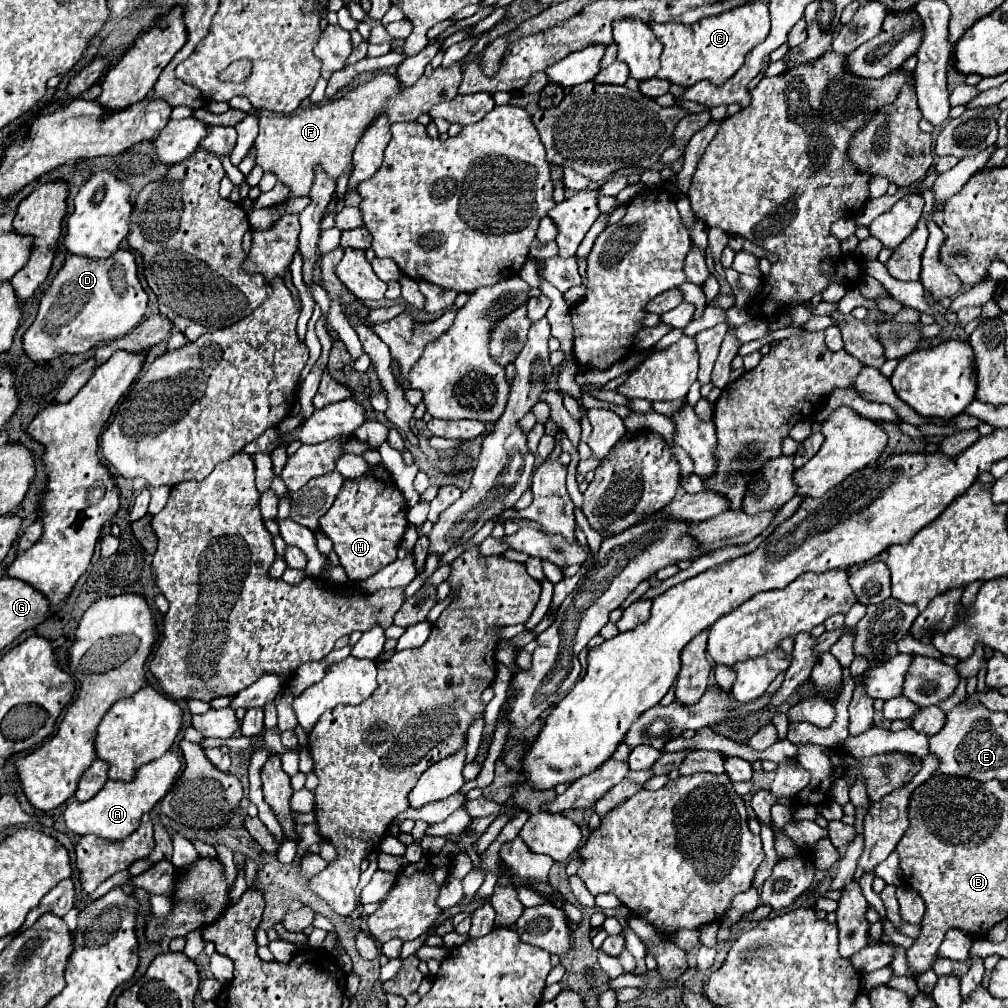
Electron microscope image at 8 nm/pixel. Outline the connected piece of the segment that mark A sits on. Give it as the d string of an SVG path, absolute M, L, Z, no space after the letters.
M168 750L162 758L156 758L142 768L136 770L136 776L132 782L122 782L122 780L108 780L104 788L90 800L86 802L72 802L64 810L64 820L66 826L74 834L96 834L106 840L122 840L128 838L132 832L138 830L138 824L142 820L142 814L150 812L156 802L160 802L166 792L174 786L182 770L182 762L176 752Z

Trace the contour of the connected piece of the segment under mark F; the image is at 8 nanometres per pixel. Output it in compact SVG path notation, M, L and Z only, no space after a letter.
M462 58L458 62L454 62L452 66L444 68L438 66L428 74L422 74L420 82L416 82L414 86L400 86L400 80L396 74L378 74L374 80L360 84L358 88L346 92L344 96L330 100L330 102L322 102L318 106L312 106L308 110L302 110L298 114L292 116L272 116L272 114L262 114L260 116L260 134L254 142L256 148L256 164L260 164L264 168L264 172L274 172L278 176L278 180L282 184L286 184L292 192L292 196L308 196L316 172L314 166L322 166L322 170L338 180L342 174L352 174L352 152L360 140L360 136L364 134L364 130L376 120L380 118L380 114L384 114L388 118L388 122L412 122L416 120L420 114L426 114L434 104L444 102L444 100L452 100L458 96L458 86L462 82L462 66L468 60Z

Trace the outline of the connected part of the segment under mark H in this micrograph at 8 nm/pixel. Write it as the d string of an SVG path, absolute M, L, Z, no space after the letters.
M376 464L376 466L368 466L368 472L362 474L360 478L344 480L332 508L320 518L320 530L334 542L334 552L338 554L340 564L346 570L348 578L350 580L366 580L396 560L398 546L400 546L402 536L408 526L406 514L408 514L408 504L406 504L402 492L394 484L394 480L388 474L388 470L384 468L384 464Z

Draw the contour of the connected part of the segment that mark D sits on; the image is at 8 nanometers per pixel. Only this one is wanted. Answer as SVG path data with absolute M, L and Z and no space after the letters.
M126 248L104 260L68 256L64 268L44 292L36 320L24 334L24 352L32 360L88 352L98 342L110 342L134 330L146 312L146 304L148 294L138 280L136 258Z

